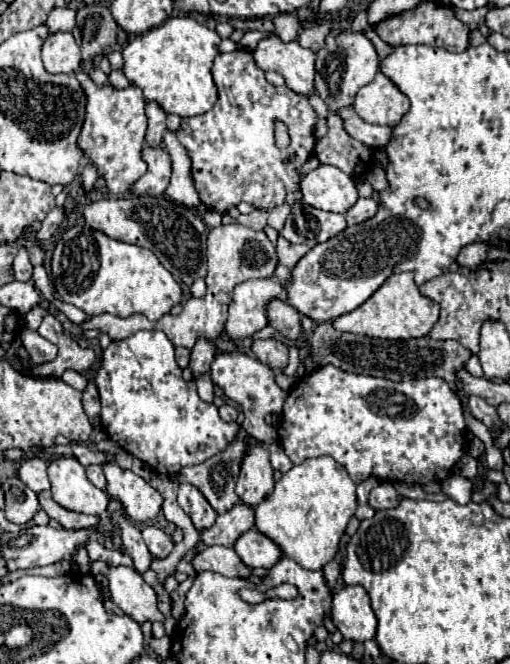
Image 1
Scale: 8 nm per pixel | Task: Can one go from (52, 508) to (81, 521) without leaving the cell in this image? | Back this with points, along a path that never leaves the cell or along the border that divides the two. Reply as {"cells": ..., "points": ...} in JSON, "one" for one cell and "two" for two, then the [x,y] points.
{"cells":"one","points":[[66,518]]}

